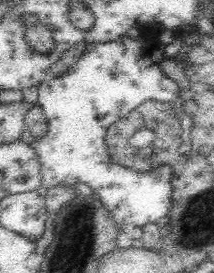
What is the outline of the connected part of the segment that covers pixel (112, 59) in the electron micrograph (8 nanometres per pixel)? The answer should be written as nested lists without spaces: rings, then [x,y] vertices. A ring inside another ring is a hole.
[[[122,36],[121,38],[118,38],[117,41],[110,41],[107,43],[96,43],[96,44],[90,44],[86,51],[84,51],[84,54],[82,55],[82,58],[79,59],[79,62],[76,62],[74,66],[70,67],[66,71],[66,73],[60,73],[58,77],[48,76],[46,79],[44,79],[42,82],[38,85],[38,98],[36,105],[40,106],[43,109],[44,115],[47,117],[47,122],[49,125],[48,131],[46,132],[46,135],[42,137],[42,139],[35,140],[32,143],[30,143],[30,147],[36,152],[36,156],[38,156],[38,162],[40,162],[40,181],[41,186],[46,189],[50,189],[51,187],[58,187],[60,186],[73,186],[76,183],[84,183],[84,185],[88,185],[88,187],[92,188],[92,191],[94,191],[94,194],[98,197],[98,200],[103,204],[104,208],[112,214],[112,218],[114,218],[114,221],[119,223],[129,223],[134,225],[134,227],[144,227],[146,223],[150,222],[158,222],[160,218],[165,219],[168,214],[168,209],[170,209],[170,195],[171,195],[171,175],[173,174],[173,167],[167,166],[167,165],[161,165],[160,167],[156,167],[156,169],[145,171],[145,172],[138,172],[134,170],[130,170],[125,168],[124,166],[118,165],[117,163],[114,163],[112,161],[111,155],[108,153],[108,147],[106,147],[106,143],[104,143],[104,139],[106,137],[106,129],[112,125],[112,123],[116,123],[120,117],[124,117],[124,115],[128,115],[132,109],[136,109],[138,105],[141,103],[144,103],[144,101],[148,100],[156,100],[159,102],[164,102],[167,104],[170,104],[173,108],[177,116],[179,117],[180,123],[181,123],[181,133],[182,133],[182,139],[181,145],[179,147],[179,152],[184,155],[185,153],[188,153],[190,151],[190,147],[192,145],[190,144],[190,129],[192,127],[192,115],[186,114],[182,110],[182,98],[178,96],[178,90],[179,87],[170,80],[167,76],[164,76],[162,74],[162,71],[160,70],[160,67],[158,66],[158,63],[162,61],[165,57],[162,56],[164,47],[165,47],[165,39],[164,38],[164,44],[158,45],[156,41],[152,41],[152,39],[146,39],[146,37],[141,36],[140,38],[136,39],[136,41],[133,41],[128,36]]]

